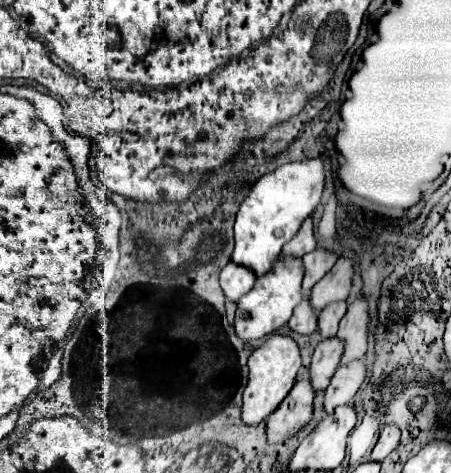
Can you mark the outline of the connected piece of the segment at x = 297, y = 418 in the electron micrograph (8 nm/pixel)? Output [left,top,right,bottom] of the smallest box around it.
[266,371,314,445]

